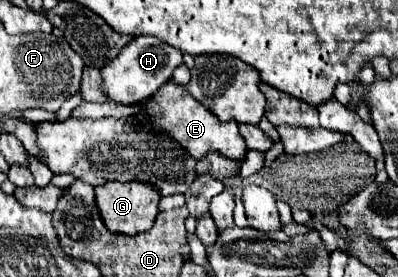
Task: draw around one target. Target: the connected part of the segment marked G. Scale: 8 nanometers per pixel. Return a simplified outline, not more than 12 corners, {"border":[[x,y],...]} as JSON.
{"border":[[151,183],[95,187],[109,231],[153,227],[161,193]]}

